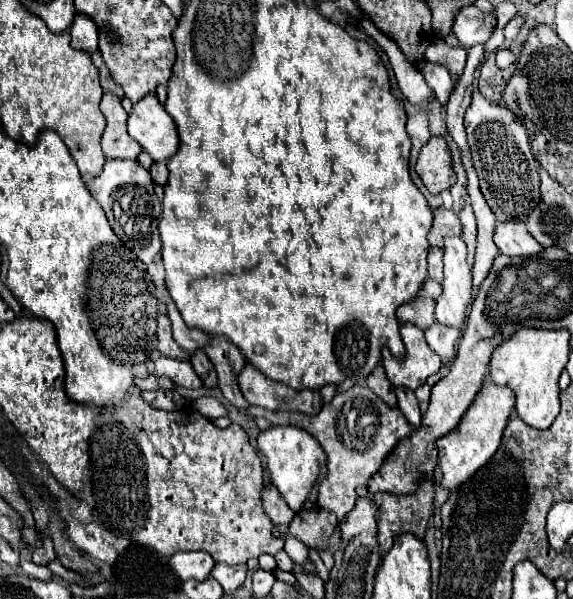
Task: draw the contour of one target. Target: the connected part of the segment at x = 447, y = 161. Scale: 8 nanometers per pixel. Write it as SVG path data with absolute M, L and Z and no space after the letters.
M432 136L422 146L416 162L416 172L432 194L440 194L456 182L456 172L452 168L452 154L444 136Z

